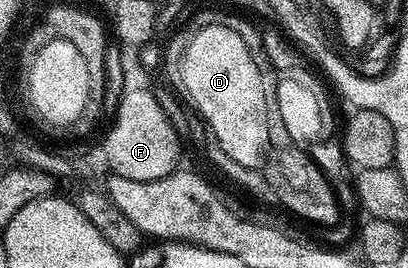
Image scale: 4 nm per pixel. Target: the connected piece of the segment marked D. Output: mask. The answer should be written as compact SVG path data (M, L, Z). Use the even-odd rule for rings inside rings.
M226 24L218 26L210 26L209 28L201 28L201 32L197 32L193 36L193 40L189 44L189 48L183 54L181 63L181 78L183 74L182 89L187 91L187 97L190 104L196 106L198 113L204 123L209 127L213 138L219 142L225 153L228 153L233 160L237 160L238 164L243 164L245 168L259 170L267 161L269 153L269 124L267 123L267 101L265 100L265 84L261 84L261 72L257 72L257 64L255 58L249 52L249 48L245 48L245 40L241 40L241 36L237 36L237 32L233 32L233 28L229 28Z

